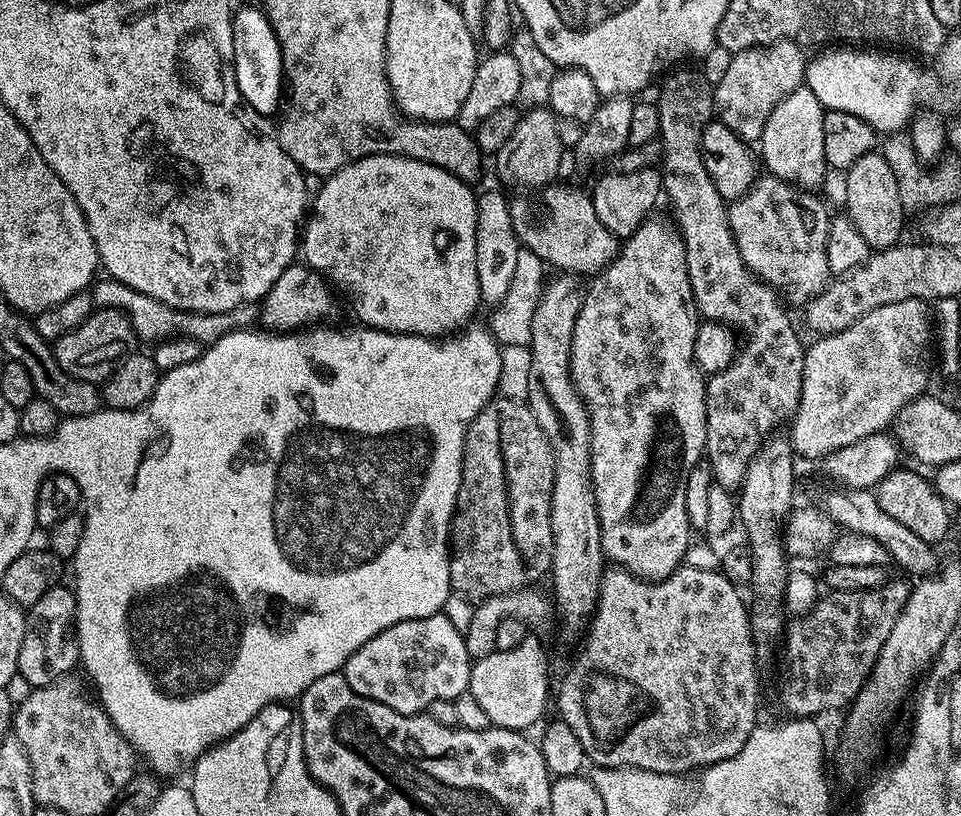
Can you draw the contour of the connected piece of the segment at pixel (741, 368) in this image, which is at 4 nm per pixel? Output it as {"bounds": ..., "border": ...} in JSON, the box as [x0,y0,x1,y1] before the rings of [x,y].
{"bounds":[655,72,806,490],"border":[[[675,72],[663,77],[665,80],[660,88],[660,100],[655,101],[660,119],[658,139],[663,149],[662,192],[666,200],[672,203],[671,219],[684,238],[692,301],[696,303],[697,313],[704,320],[727,324],[740,334],[745,332],[742,347],[733,358],[732,365],[726,370],[709,375],[706,380],[706,463],[712,470],[715,483],[729,490],[736,490],[743,484],[754,454],[775,429],[772,427],[783,420],[785,423],[796,411],[802,394],[802,366],[806,344],[805,341],[800,341],[799,334],[792,329],[792,320],[784,313],[785,305],[781,297],[763,280],[757,280],[756,275],[742,262],[742,254],[738,254],[734,234],[728,225],[728,204],[718,194],[704,165],[700,139],[704,127],[714,116],[713,85],[710,80],[708,84],[707,78],[696,72]]]}

